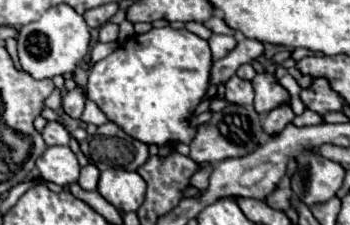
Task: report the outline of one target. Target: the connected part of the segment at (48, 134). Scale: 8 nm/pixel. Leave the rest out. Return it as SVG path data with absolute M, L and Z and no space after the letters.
M49 121L45 129L41 131L41 135L47 145L67 145L69 143L69 131L59 121Z

